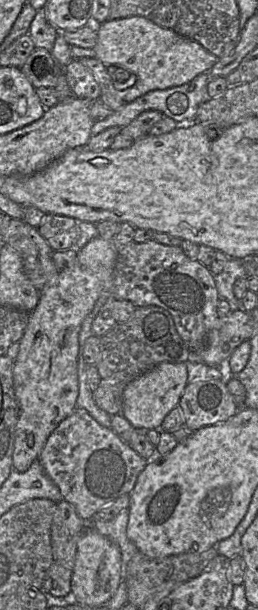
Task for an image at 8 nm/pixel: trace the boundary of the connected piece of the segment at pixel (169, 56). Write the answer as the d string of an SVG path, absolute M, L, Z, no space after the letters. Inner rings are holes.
M141 16L107 20L98 26L97 35L97 44L93 48L95 58L105 66L118 66L115 78L119 85L116 85L116 89L125 103L130 103L150 91L184 85L210 70L218 60L195 40L162 28ZM132 74L136 75L137 81L128 88Z

